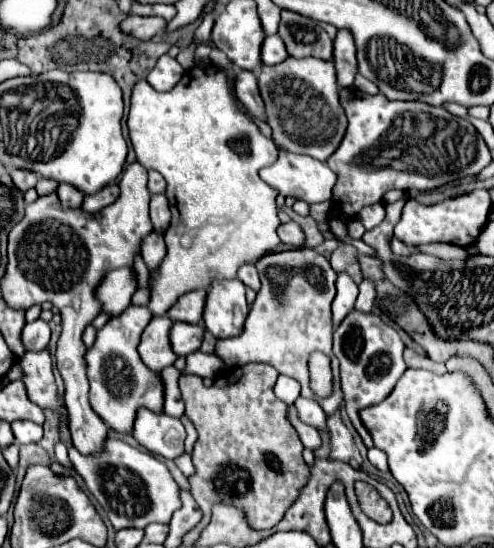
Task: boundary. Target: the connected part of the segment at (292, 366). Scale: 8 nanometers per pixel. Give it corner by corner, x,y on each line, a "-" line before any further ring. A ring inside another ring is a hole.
287,250
267,254
259,258
257,272
261,278
261,288
257,292
255,302
251,304
245,330
239,336
217,340
215,354
219,354
227,368
239,368
257,360
271,364
279,374
293,376
295,380
299,380
301,396
317,400
327,414
335,412
343,402
343,392
339,384
339,362
331,352
331,302
335,298
337,274
333,272
329,260
315,250
-
315,350
331,358
333,392
325,398
315,396
309,386
309,356

